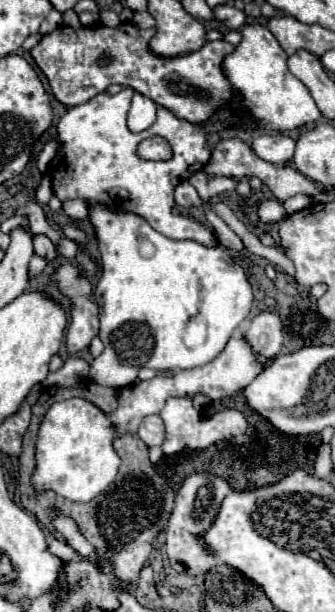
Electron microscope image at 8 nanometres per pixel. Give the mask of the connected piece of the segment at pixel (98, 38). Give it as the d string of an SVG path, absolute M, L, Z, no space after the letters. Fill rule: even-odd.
M120 23L112 29L104 25L82 29L60 25L52 33L44 35L30 55L46 75L56 101L66 107L82 105L94 95L106 91L108 85L118 83L150 97L154 103L170 109L180 119L192 123L206 121L232 97L232 87L222 75L220 65L222 57L234 51L234 45L220 39L208 41L202 49L186 55L162 57L152 53L148 45L154 33L156 29L140 29L134 23ZM102 57L106 57L106 63L100 63Z

